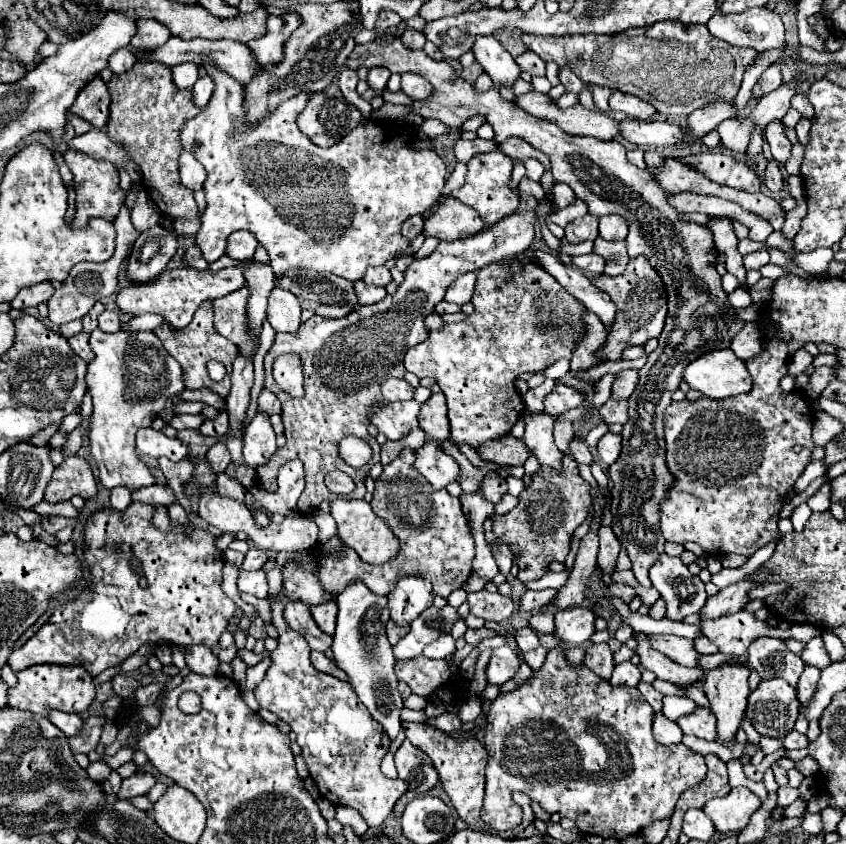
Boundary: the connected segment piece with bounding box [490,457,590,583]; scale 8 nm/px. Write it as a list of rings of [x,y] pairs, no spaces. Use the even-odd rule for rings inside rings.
[[[564,457],[562,471],[542,467],[532,477],[532,485],[522,491],[520,503],[510,513],[490,517],[494,523],[492,531],[496,533],[496,537],[510,543],[514,555],[518,557],[518,581],[536,581],[548,573],[548,565],[552,561],[566,561],[572,533],[586,519],[588,505],[590,485],[578,475],[576,463],[570,457]],[[560,475],[562,483],[558,483]]]

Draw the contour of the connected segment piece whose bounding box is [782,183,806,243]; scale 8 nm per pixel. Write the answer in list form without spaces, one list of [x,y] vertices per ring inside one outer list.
[[[790,183],[790,193],[796,199],[796,207],[786,213],[786,221],[782,225],[782,233],[792,243],[794,237],[796,237],[796,233],[800,231],[800,219],[806,215],[806,197],[804,197],[804,191],[802,191],[802,183],[798,183],[794,187]]]

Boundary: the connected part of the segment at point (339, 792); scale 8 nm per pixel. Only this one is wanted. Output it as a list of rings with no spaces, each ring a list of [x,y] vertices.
[[[334,535],[326,543],[320,543],[312,549],[316,565],[312,571],[300,567],[296,561],[286,561],[282,565],[284,589],[278,597],[272,599],[270,605],[272,623],[278,629],[278,647],[270,653],[272,665],[266,671],[266,677],[254,689],[254,695],[260,707],[272,711],[278,719],[286,721],[296,733],[296,743],[302,749],[302,757],[320,795],[332,805],[346,805],[360,811],[368,827],[378,827],[392,813],[396,801],[408,789],[402,779],[388,779],[380,771],[380,761],[388,753],[390,739],[386,739],[378,723],[370,719],[366,707],[358,703],[358,697],[354,695],[350,683],[326,677],[312,667],[310,647],[306,639],[290,629],[286,619],[282,617],[288,601],[302,601],[308,607],[336,601],[336,593],[328,593],[320,583],[320,561],[326,555],[342,553],[344,547],[346,545],[338,539],[338,535]]]

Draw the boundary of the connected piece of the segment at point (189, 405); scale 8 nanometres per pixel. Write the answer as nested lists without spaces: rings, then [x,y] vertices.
[[[182,401],[174,405],[174,413],[202,413],[206,405],[202,401]]]

